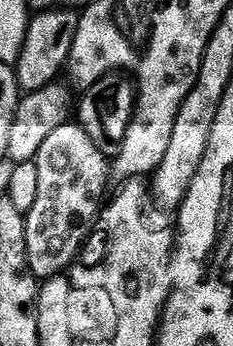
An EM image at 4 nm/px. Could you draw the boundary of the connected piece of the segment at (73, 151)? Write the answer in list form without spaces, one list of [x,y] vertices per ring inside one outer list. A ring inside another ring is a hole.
[[[66,122],[51,132],[34,158],[38,173],[38,195],[25,215],[25,256],[28,271],[39,280],[62,275],[77,256],[91,226],[98,219],[100,202],[111,166],[75,122]]]

